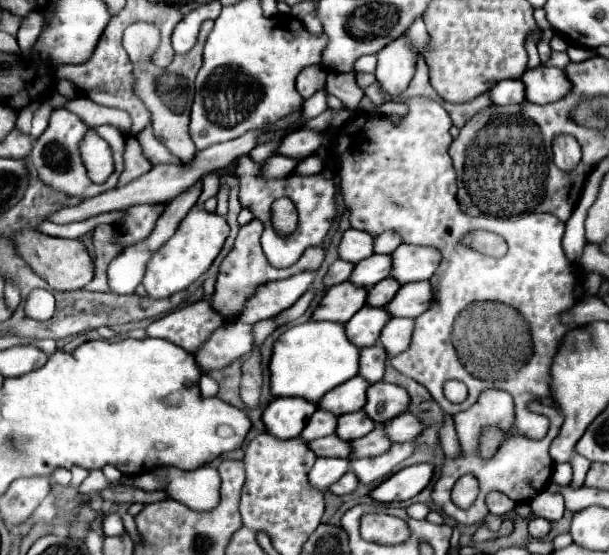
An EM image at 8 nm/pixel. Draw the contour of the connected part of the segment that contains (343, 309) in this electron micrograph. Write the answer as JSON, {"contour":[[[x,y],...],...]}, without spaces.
{"contour":[[[341,282],[323,296],[321,304],[317,306],[313,320],[333,320],[333,322],[349,322],[357,310],[361,310],[367,302],[369,288],[355,286],[353,282]]]}

